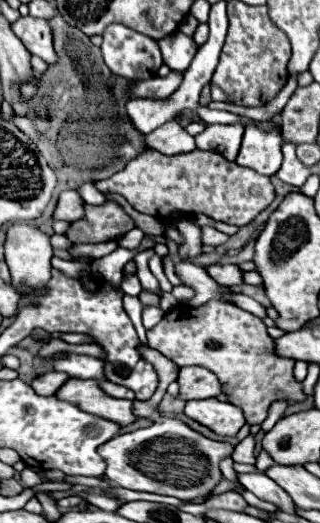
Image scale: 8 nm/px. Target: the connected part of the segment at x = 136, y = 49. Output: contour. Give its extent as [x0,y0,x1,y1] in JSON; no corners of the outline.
[101,23,163,81]

